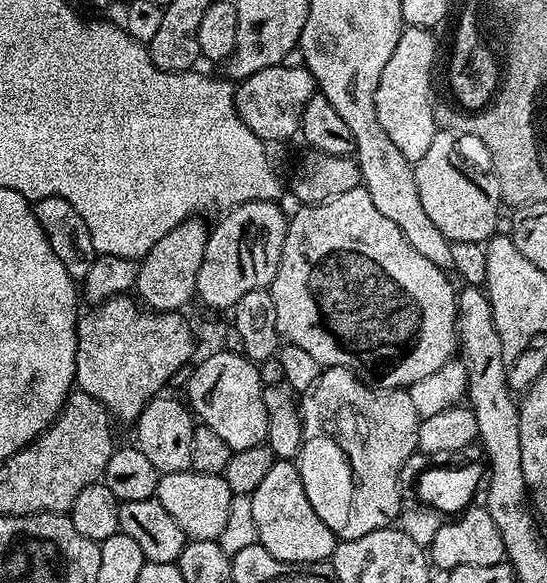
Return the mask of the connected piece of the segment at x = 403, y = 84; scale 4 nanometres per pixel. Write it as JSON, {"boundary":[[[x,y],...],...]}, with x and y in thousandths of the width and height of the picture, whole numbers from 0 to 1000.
{"boundary":[[[753,43],[739,48],[733,67],[726,67],[726,81],[718,81],[718,94],[711,94],[711,108],[704,108],[704,122],[697,122],[697,142],[689,142],[686,165],[689,204],[697,204],[704,232],[718,238],[726,259],[753,280],[784,259],[784,245],[792,245],[799,225],[797,175],[788,173],[788,118],[799,111],[788,98],[788,55]]]}

